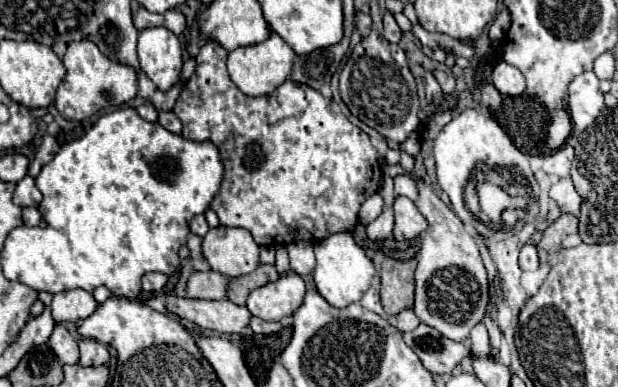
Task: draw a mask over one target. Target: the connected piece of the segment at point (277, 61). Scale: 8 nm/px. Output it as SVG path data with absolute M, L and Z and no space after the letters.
M272 32L264 42L246 46L246 48L236 48L228 54L228 72L232 82L246 94L246 96L268 96L272 94L290 74L292 70L292 60L294 60L294 50L276 34Z

